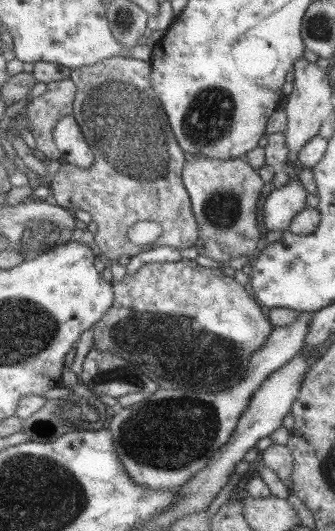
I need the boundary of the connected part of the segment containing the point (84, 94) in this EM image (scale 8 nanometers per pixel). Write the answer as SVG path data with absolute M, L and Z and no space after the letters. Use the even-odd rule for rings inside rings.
M129 56L110 57L92 66L75 68L70 78L78 89L73 114L90 141L97 162L87 171L81 171L81 167L77 166L69 167L69 171L59 168L50 181L51 200L65 209L81 209L91 214L91 220L98 227L95 243L106 262L117 261L123 255L132 258L157 245L168 245L179 250L191 247L196 242L198 229L183 178L185 164L191 156L177 147L179 144L169 128L160 95L152 86L152 63ZM145 220L161 224L162 234L156 244L142 246L129 239L132 225Z

